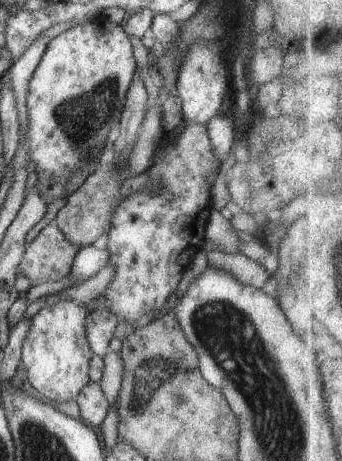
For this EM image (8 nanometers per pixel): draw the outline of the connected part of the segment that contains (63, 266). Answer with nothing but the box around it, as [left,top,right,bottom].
[18,222,80,287]

